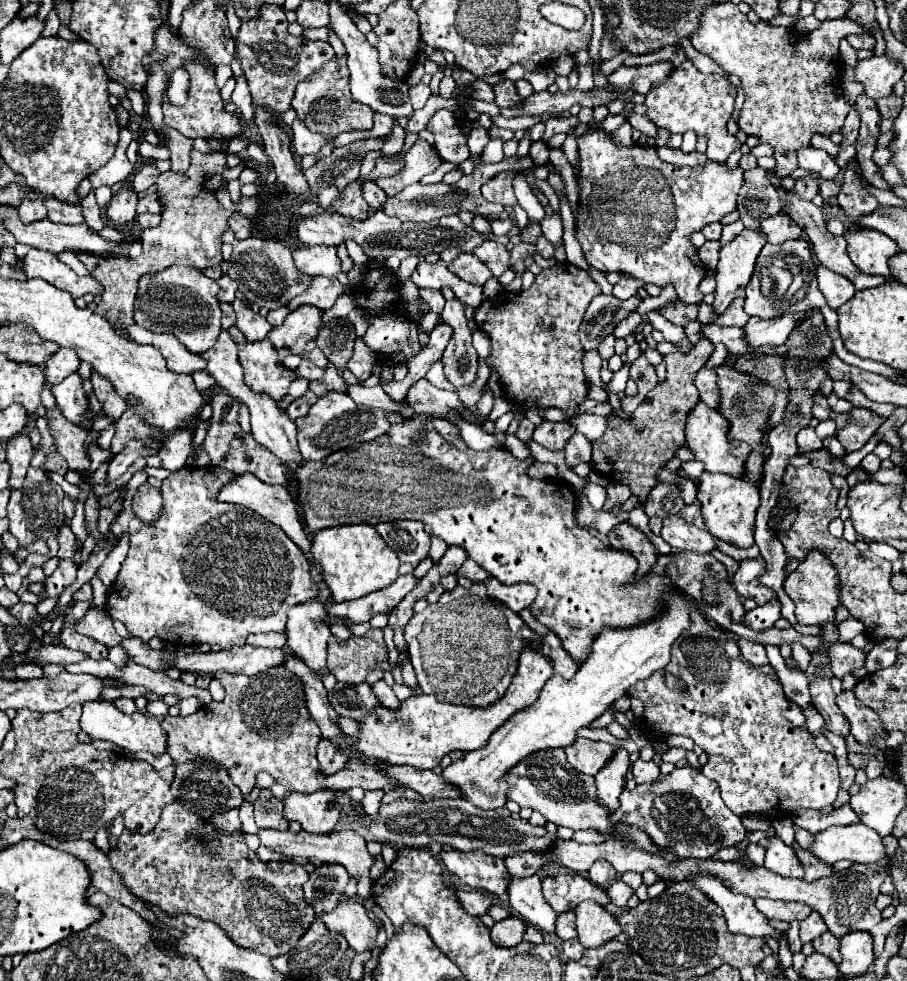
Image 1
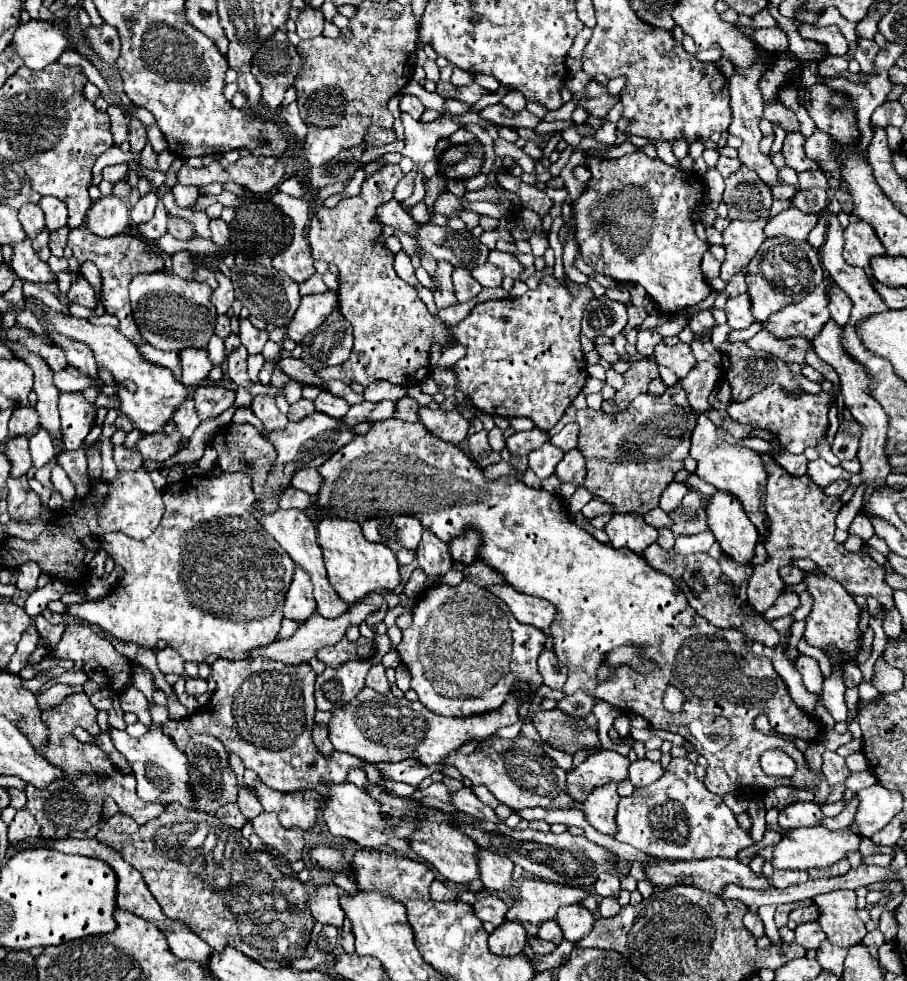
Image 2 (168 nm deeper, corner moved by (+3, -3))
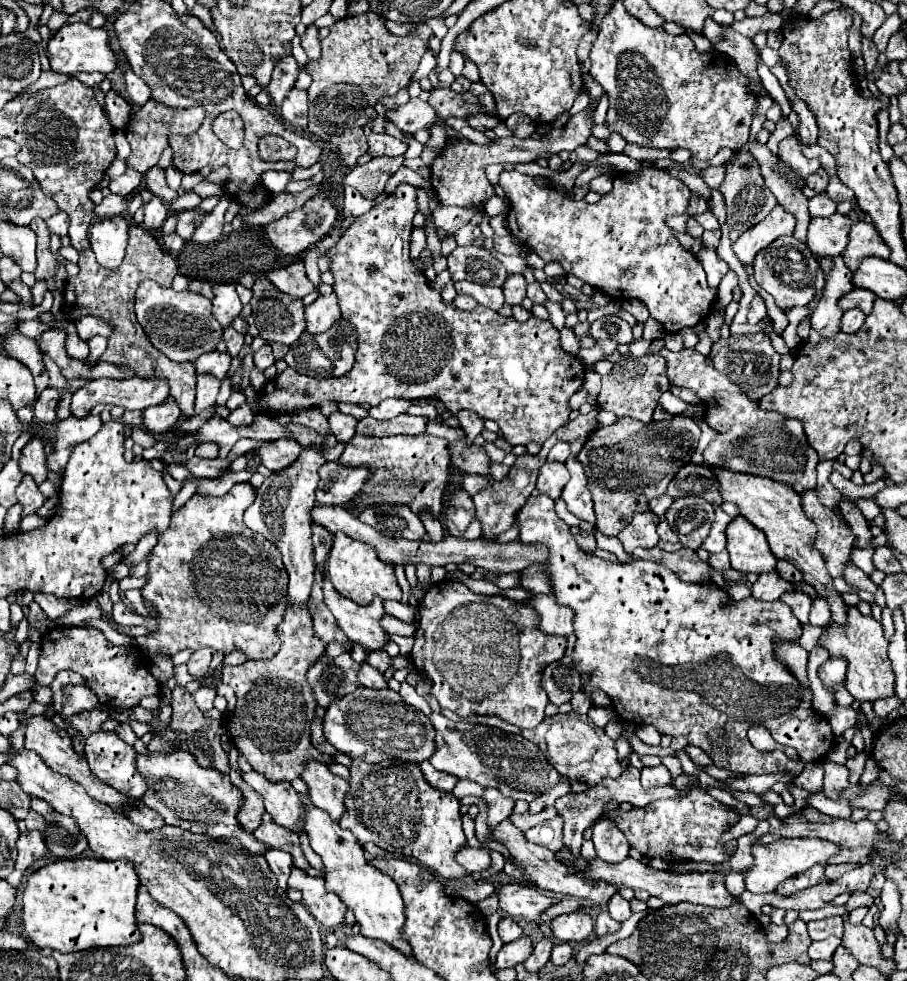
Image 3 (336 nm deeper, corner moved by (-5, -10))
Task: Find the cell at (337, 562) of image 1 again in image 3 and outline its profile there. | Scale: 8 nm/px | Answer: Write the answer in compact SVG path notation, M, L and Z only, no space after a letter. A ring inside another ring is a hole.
M336 535L334 545L328 553L326 573L328 573L330 583L334 585L334 589L340 595L354 599L360 605L370 605L376 595L384 601L388 601L388 599L400 601L402 599L402 591L400 591L398 581L394 577L394 565L376 559L376 551L372 551L372 547L368 547L366 543L354 541L348 535Z

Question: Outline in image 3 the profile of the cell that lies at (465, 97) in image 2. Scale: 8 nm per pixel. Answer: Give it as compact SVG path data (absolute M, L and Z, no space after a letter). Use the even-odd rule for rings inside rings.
M436 87L430 93L430 103L436 109L436 115L440 119L448 119L448 117L460 117L466 119L472 113L480 111L480 101L476 95L472 95L470 91L466 93L456 93L452 89L444 89L444 87Z

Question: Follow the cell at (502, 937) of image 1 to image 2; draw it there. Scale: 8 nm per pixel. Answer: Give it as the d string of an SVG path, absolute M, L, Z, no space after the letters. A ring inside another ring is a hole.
M502 922L490 934L488 946L490 946L490 952L498 956L520 954L526 946L526 932L520 922Z

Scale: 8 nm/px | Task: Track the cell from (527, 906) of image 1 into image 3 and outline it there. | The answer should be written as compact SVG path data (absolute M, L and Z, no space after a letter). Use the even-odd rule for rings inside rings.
M462 847L456 853L456 863L460 863L468 873L480 873L490 867L490 851L486 847Z

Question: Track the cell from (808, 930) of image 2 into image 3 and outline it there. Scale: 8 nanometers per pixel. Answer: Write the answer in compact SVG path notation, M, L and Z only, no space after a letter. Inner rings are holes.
M828 937L828 939L824 939L824 941L814 941L814 943L810 945L810 949L808 949L808 955L810 955L810 959L830 961L832 955L834 955L834 951L836 951L836 947L838 947L840 943L842 943L842 941L836 939L836 937Z

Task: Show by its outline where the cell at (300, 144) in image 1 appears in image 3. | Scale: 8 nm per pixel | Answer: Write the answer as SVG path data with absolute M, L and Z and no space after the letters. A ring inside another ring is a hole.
M290 89L284 103L282 103L282 117L284 121L292 123L294 127L307 128L308 124L308 93L304 89Z

